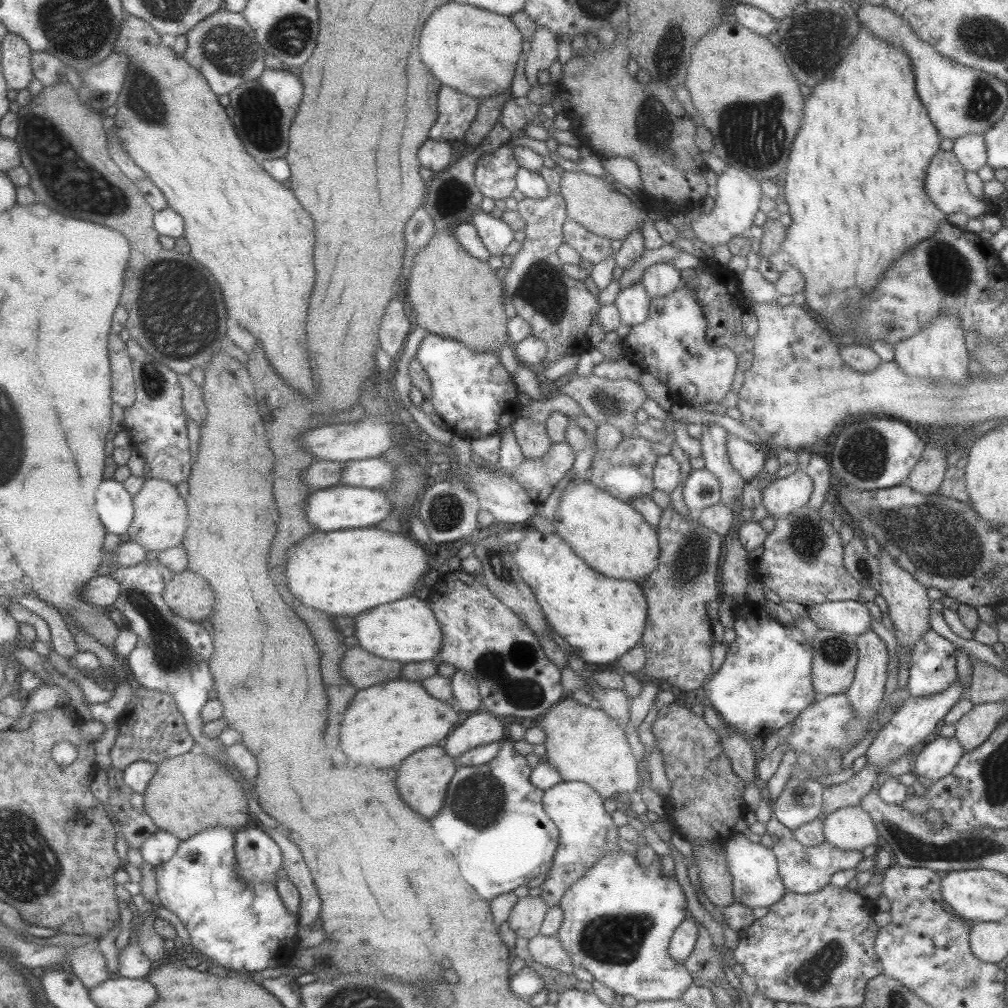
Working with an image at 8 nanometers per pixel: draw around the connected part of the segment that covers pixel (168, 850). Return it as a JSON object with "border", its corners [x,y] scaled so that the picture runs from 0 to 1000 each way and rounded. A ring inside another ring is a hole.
{"border":[[[157,823],[138,839],[138,845],[143,854],[153,861],[155,858],[169,853],[179,836],[180,833],[170,825]]]}

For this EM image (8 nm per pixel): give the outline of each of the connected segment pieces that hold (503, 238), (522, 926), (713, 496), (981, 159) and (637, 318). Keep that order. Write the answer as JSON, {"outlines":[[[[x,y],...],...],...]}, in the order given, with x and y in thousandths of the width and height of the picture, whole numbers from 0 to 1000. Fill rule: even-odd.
{"outlines":[[[[479,208],[471,210],[466,217],[475,236],[486,252],[499,254],[502,246],[511,238],[510,228],[497,216],[492,216]]],[[[516,890],[507,902],[504,919],[516,931],[527,932],[535,927],[545,900],[536,890]]],[[[699,464],[688,465],[678,480],[679,498],[691,510],[696,505],[713,499],[714,485],[714,477],[707,468]]],[[[962,133],[948,138],[945,152],[958,170],[968,172],[979,163],[979,148],[974,134]]],[[[636,279],[615,287],[610,303],[615,311],[616,321],[630,324],[643,313],[646,296]]]]}

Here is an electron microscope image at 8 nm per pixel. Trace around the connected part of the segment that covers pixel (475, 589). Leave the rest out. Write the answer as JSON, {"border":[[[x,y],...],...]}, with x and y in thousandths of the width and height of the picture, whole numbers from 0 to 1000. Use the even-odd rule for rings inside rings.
{"border":[[[460,565],[436,569],[433,578],[426,582],[423,597],[431,606],[438,624],[438,657],[470,671],[478,693],[478,704],[501,713],[514,711],[530,714],[534,710],[540,710],[558,692],[560,685],[556,676],[557,664],[544,654],[534,631],[523,623],[514,609],[504,604],[481,581],[478,574],[472,574]]]}

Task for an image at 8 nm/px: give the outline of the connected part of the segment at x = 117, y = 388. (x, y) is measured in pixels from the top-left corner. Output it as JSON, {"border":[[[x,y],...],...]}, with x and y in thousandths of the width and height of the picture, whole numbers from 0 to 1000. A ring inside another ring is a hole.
{"border":[[[116,326],[107,334],[107,351],[111,369],[110,396],[120,404],[130,404],[135,395],[131,355]]]}

